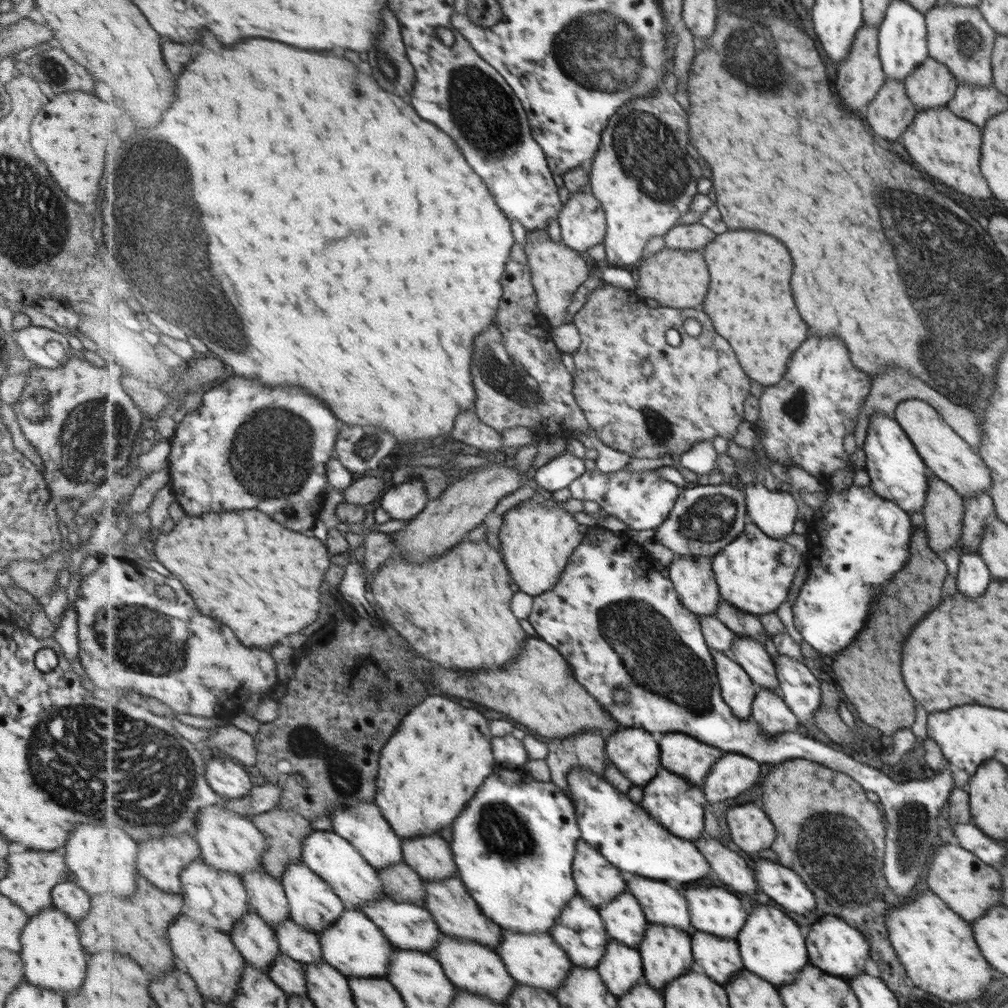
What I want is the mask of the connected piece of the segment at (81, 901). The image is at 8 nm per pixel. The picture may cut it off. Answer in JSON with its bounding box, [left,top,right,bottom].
[50,874,89,922]

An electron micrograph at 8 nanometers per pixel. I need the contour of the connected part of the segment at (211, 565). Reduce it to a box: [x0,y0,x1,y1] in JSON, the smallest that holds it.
[154,510,332,646]

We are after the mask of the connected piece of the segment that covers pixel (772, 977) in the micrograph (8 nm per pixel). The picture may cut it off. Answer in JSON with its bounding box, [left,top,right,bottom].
[736,904,807,986]

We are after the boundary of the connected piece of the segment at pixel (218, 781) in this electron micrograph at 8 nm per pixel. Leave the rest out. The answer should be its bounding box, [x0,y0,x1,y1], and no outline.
[205,758,256,800]

